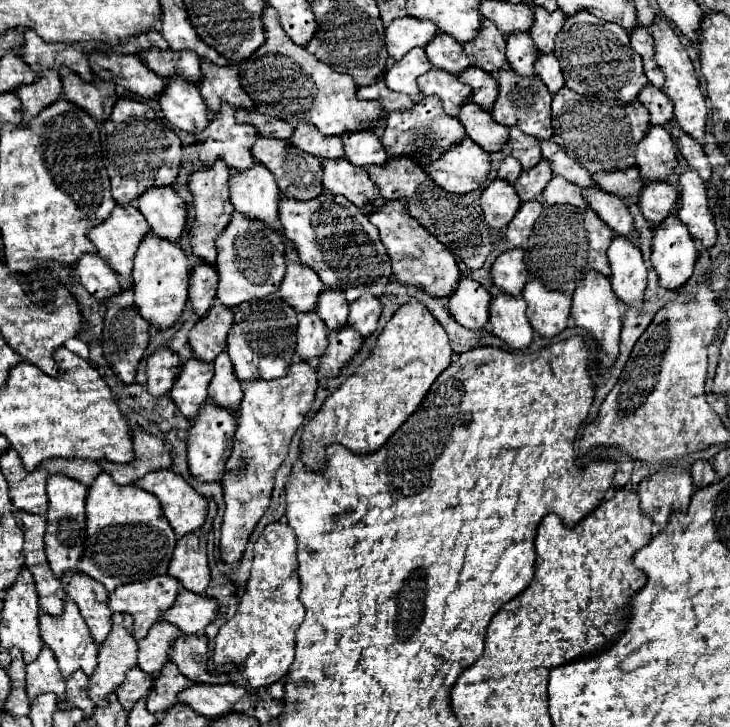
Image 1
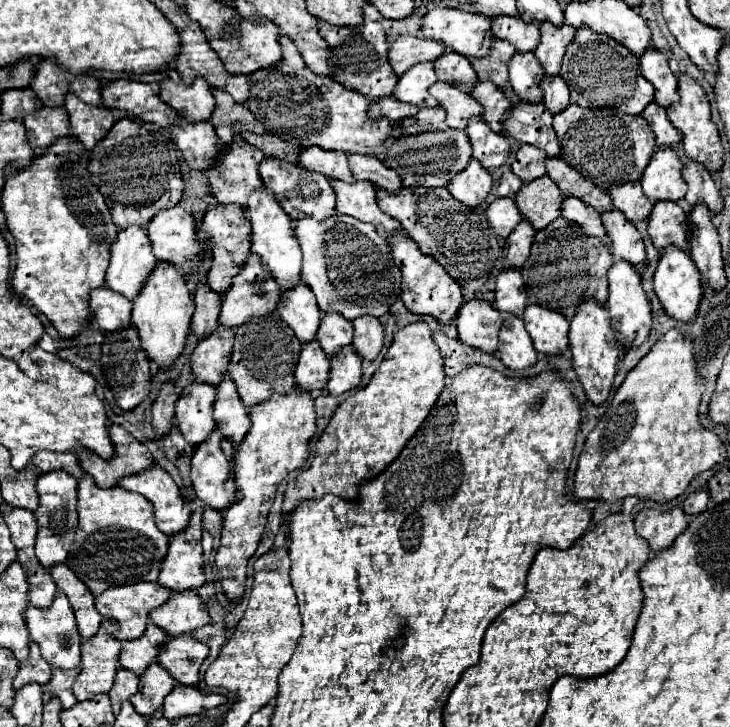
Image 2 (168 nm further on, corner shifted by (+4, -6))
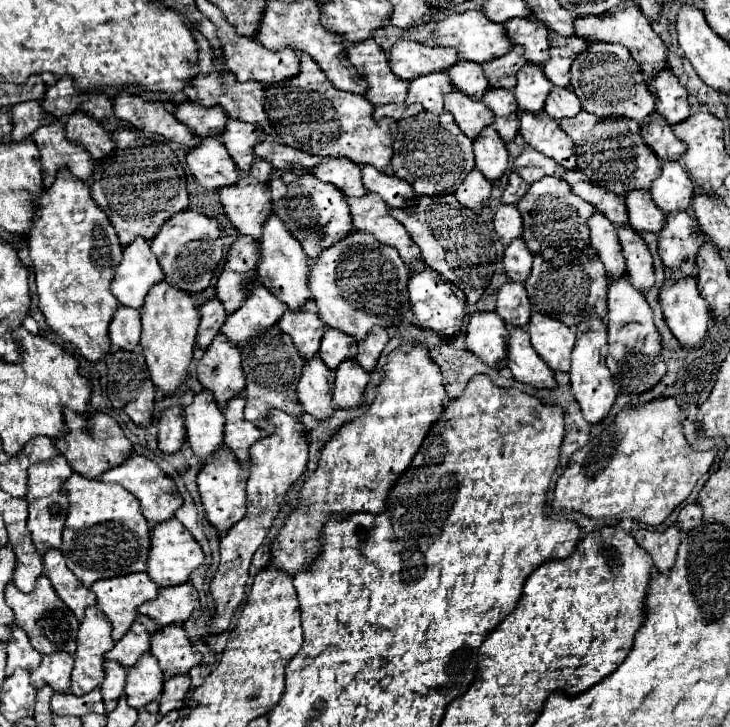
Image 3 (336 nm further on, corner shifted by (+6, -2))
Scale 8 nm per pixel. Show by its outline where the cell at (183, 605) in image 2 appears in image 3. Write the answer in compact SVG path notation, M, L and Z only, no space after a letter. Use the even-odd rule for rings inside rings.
M182 583L176 587L164 587L160 589L158 597L154 601L146 601L138 611L142 615L152 617L160 625L170 623L186 623L194 609L200 607L200 597L194 585Z

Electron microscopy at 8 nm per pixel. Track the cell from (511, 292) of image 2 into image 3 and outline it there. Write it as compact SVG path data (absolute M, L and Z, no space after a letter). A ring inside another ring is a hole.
M508 281L500 287L498 291L498 301L496 301L496 313L514 327L524 327L532 315L530 301L526 295L526 289L522 283Z

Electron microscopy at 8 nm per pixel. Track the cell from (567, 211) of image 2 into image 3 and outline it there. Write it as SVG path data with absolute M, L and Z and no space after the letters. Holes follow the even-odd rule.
M594 211L594 215L590 215L588 229L590 229L590 243L598 251L610 279L624 275L626 267L622 247L616 235L616 225L610 223L602 213Z

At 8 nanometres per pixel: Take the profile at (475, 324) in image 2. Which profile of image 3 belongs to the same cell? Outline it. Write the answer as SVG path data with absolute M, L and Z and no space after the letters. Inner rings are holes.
M474 311L468 315L466 347L490 367L496 367L506 357L506 337L506 323L496 311Z

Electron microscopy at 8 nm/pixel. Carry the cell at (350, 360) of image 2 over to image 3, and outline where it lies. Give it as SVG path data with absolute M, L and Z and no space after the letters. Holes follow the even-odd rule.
M354 359L342 361L336 369L336 381L334 381L334 393L332 401L336 407L358 407L364 403L362 391L368 383L368 371L364 371Z

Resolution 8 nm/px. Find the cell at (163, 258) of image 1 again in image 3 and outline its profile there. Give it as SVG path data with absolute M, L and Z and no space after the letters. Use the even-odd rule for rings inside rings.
M160 281L146 295L146 301L140 309L140 319L142 319L140 345L142 345L144 357L146 357L148 373L154 381L154 385L158 389L162 389L166 395L170 395L186 379L188 365L192 361L192 347L196 341L200 315L186 291L180 291L180 289L172 287L170 283Z

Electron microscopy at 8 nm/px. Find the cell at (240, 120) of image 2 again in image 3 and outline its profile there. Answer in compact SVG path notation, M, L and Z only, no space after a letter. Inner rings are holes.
M228 117L228 123L222 133L222 143L226 145L230 157L238 165L238 169L248 171L252 161L254 161L254 145L264 141L266 133L252 123L242 123L242 121L232 121Z

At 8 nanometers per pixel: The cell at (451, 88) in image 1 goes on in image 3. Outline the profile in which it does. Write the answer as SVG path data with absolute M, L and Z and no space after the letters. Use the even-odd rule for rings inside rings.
M450 91L444 97L444 109L454 115L456 125L470 139L476 139L480 129L490 125L494 119L494 113L482 101L474 101L458 91Z

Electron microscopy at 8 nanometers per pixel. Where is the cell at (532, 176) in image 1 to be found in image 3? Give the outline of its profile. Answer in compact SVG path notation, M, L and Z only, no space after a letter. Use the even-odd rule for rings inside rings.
M544 177L538 183L532 183L522 201L518 201L518 209L524 219L524 241L528 249L536 253L546 253L548 249L558 247L576 247L584 249L590 245L588 239L588 227L586 221L590 213L594 213L594 207L574 195L570 185L558 177Z

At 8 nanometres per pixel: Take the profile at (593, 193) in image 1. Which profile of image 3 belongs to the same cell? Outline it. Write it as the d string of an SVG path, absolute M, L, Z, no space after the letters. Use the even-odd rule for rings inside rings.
M620 227L618 229L622 253L626 259L626 271L632 281L632 285L638 291L648 291L654 285L654 267L652 267L652 255L644 239L638 231L632 227Z

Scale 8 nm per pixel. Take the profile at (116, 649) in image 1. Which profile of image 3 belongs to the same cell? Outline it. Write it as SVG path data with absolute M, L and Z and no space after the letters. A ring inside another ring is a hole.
M98 607L86 609L86 617L78 629L78 649L74 655L76 663L72 669L70 691L74 695L82 697L104 681L104 653L114 647L110 631L112 625Z

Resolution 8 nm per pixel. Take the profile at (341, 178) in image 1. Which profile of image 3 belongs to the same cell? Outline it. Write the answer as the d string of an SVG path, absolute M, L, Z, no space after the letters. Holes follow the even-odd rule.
M366 193L362 197L346 197L350 207L350 217L354 229L370 231L380 243L398 249L412 271L422 271L420 253L416 253L414 241L408 231L388 213L388 205L376 193Z

